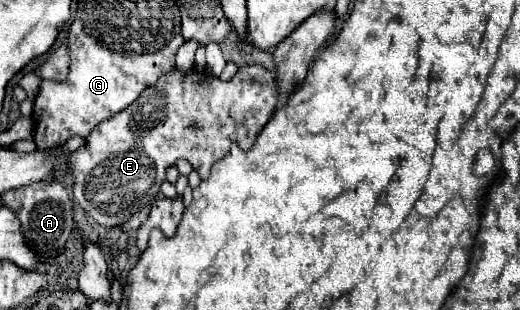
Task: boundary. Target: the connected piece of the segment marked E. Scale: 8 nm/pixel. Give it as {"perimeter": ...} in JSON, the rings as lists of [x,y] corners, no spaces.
{"perimeter":[[[243,66],[229,82],[221,82],[207,72],[179,72],[173,70],[159,78],[159,82],[147,88],[135,104],[115,114],[103,124],[95,126],[87,136],[85,146],[67,156],[67,172],[73,176],[73,198],[75,202],[101,226],[113,228],[131,218],[137,210],[153,202],[165,180],[165,170],[177,160],[187,160],[199,176],[205,180],[211,166],[229,154],[231,144],[237,142],[241,148],[249,148],[263,126],[271,120],[277,108],[277,84],[275,74],[261,66]]]}

